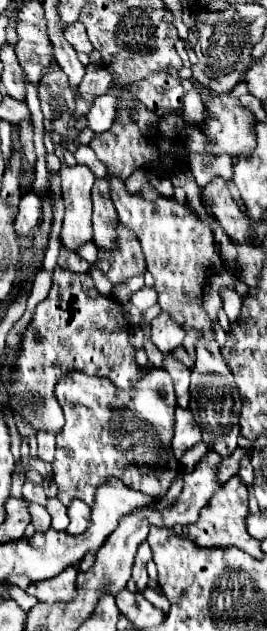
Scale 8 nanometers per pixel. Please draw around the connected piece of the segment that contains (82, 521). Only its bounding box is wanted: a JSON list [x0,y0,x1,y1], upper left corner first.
[67,499,91,535]

